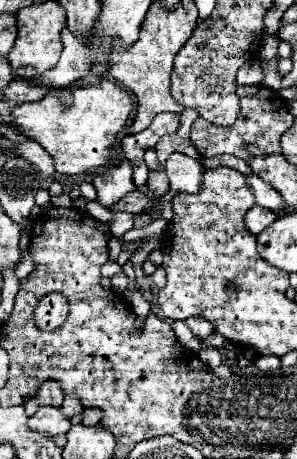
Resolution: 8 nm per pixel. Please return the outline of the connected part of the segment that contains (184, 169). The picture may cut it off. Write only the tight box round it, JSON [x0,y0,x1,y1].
[162,153,202,221]

